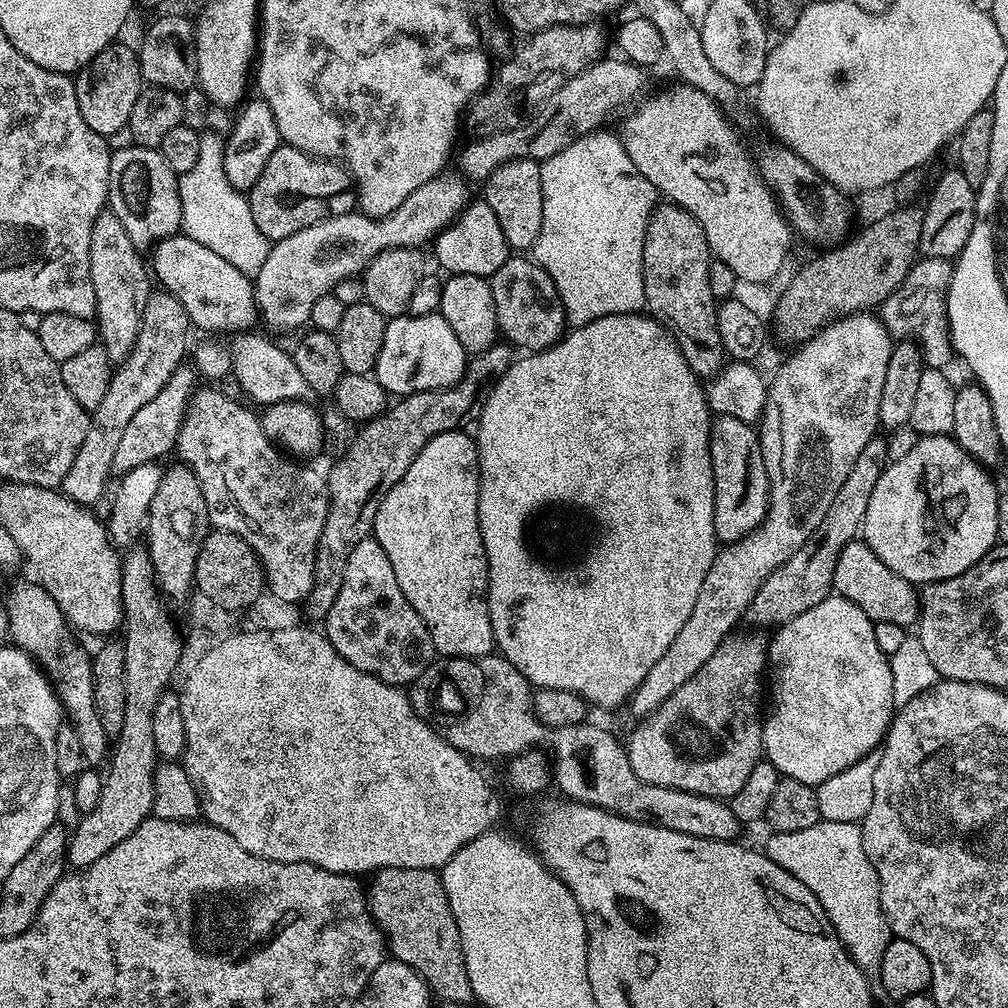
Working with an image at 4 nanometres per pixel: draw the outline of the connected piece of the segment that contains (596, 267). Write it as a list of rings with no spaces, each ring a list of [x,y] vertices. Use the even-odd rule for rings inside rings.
[[[597,130],[591,132],[588,136],[578,138],[566,150],[558,150],[548,160],[540,164],[540,177],[542,178],[542,230],[538,234],[536,243],[532,245],[530,252],[537,264],[550,274],[554,286],[560,295],[560,301],[564,307],[564,314],[567,323],[572,328],[581,328],[590,322],[594,322],[603,316],[610,314],[630,314],[631,312],[640,312],[645,307],[644,303],[644,267],[642,266],[642,250],[644,249],[644,235],[648,220],[652,217],[652,209],[658,203],[658,193],[646,178],[634,166],[630,154],[626,154],[624,142],[615,131],[604,132],[608,130]]]

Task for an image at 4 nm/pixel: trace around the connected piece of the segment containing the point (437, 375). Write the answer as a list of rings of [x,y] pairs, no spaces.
[[[405,314],[388,320],[374,375],[385,392],[403,398],[415,392],[437,392],[440,388],[454,387],[464,376],[465,367],[462,342],[454,338],[454,330],[450,330],[443,316]]]

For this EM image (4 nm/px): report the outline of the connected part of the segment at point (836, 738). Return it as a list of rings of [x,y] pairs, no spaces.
[[[835,594],[828,596],[818,606],[810,606],[806,614],[798,614],[790,622],[779,625],[775,629],[776,637],[770,640],[766,648],[766,656],[776,669],[770,672],[770,696],[772,692],[772,713],[767,713],[764,720],[764,756],[767,763],[774,765],[776,771],[781,777],[789,780],[797,780],[803,784],[818,786],[836,774],[857,764],[866,756],[873,755],[881,747],[882,741],[887,737],[889,729],[892,726],[894,717],[898,712],[898,705],[894,698],[894,678],[892,677],[892,665],[889,657],[885,656],[884,651],[878,646],[876,637],[876,624],[854,602]]]

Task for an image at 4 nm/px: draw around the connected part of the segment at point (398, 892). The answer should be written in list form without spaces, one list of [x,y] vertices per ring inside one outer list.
[[[381,868],[371,877],[372,885],[366,888],[368,911],[377,928],[384,933],[386,948],[395,959],[410,966],[428,983],[433,997],[449,1000],[452,1004],[464,1004],[473,999],[472,987],[468,981],[468,971],[464,955],[460,949],[458,922],[450,910],[440,872],[431,868]]]

